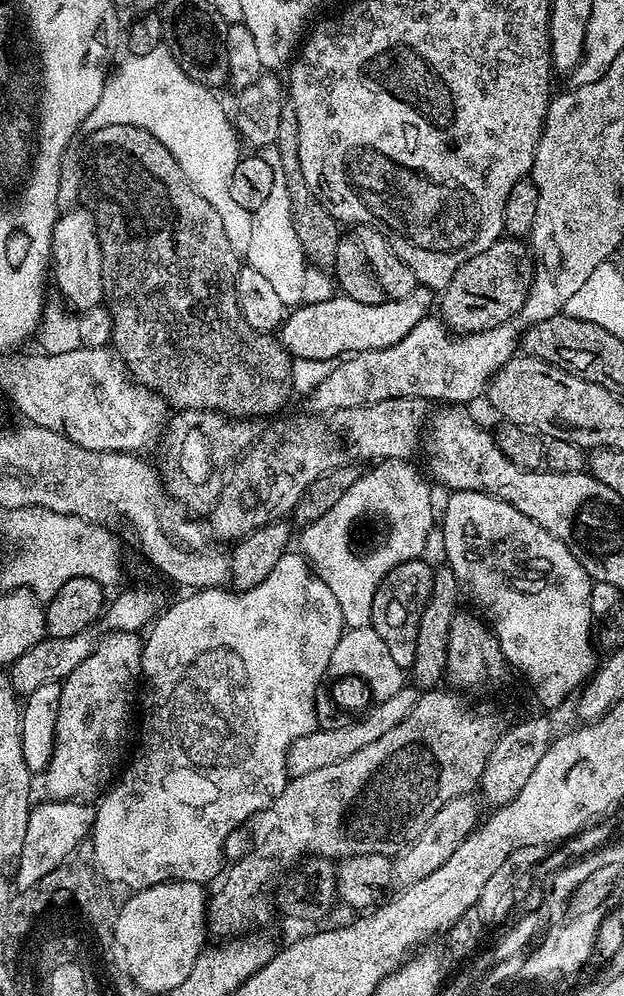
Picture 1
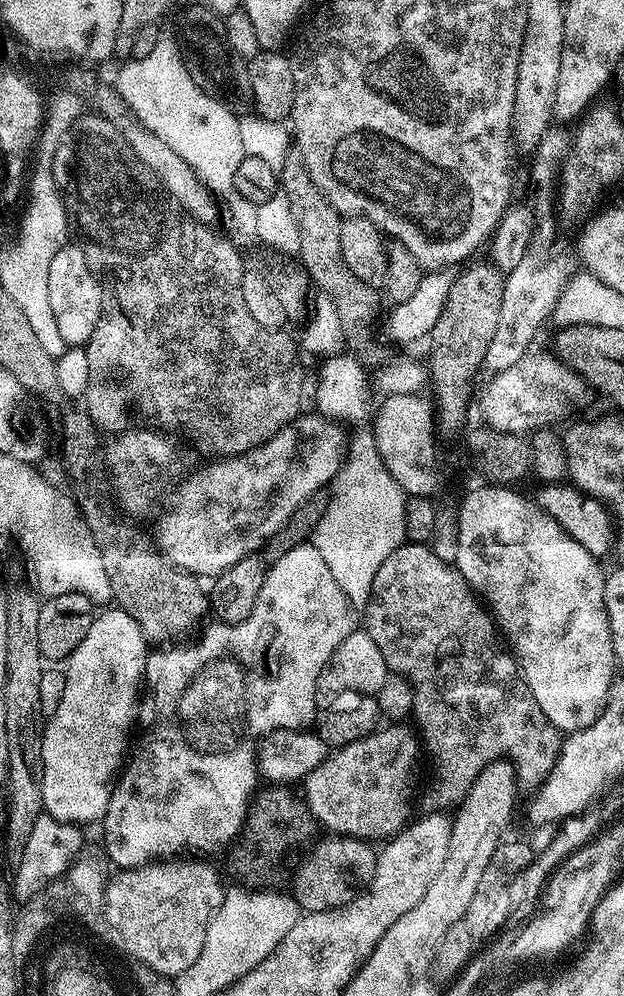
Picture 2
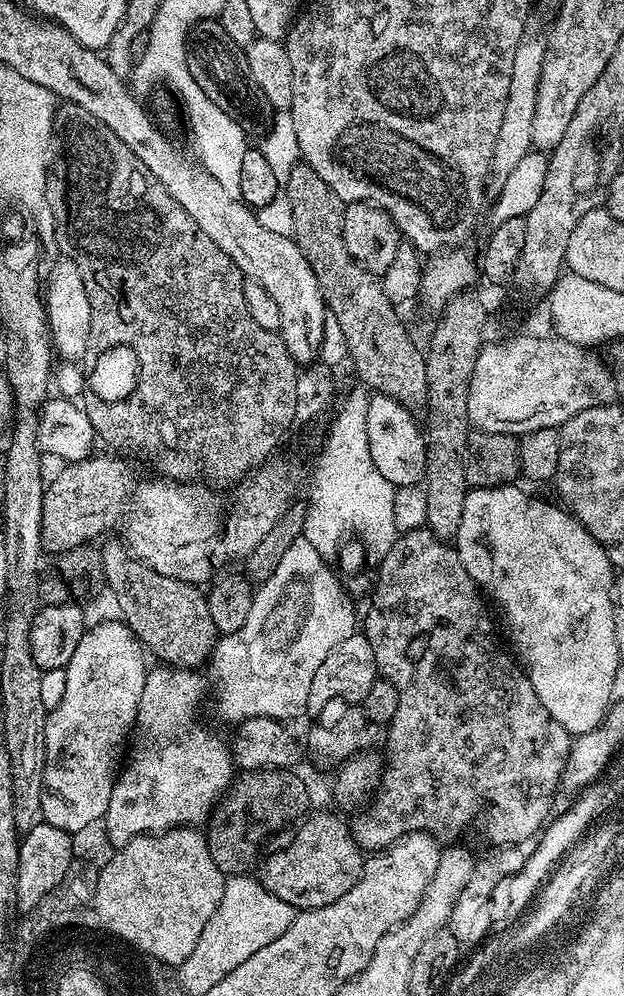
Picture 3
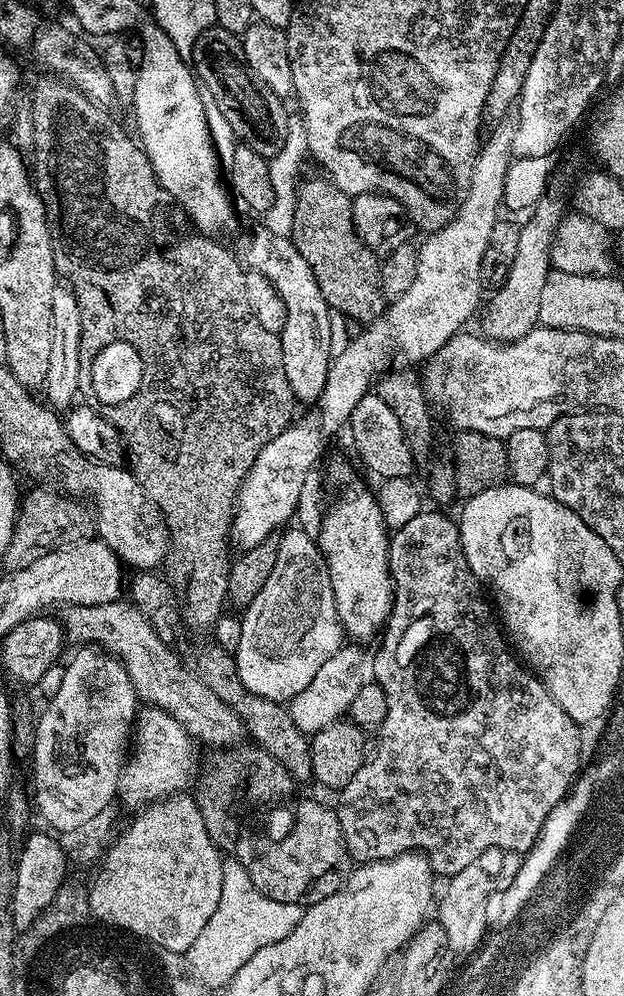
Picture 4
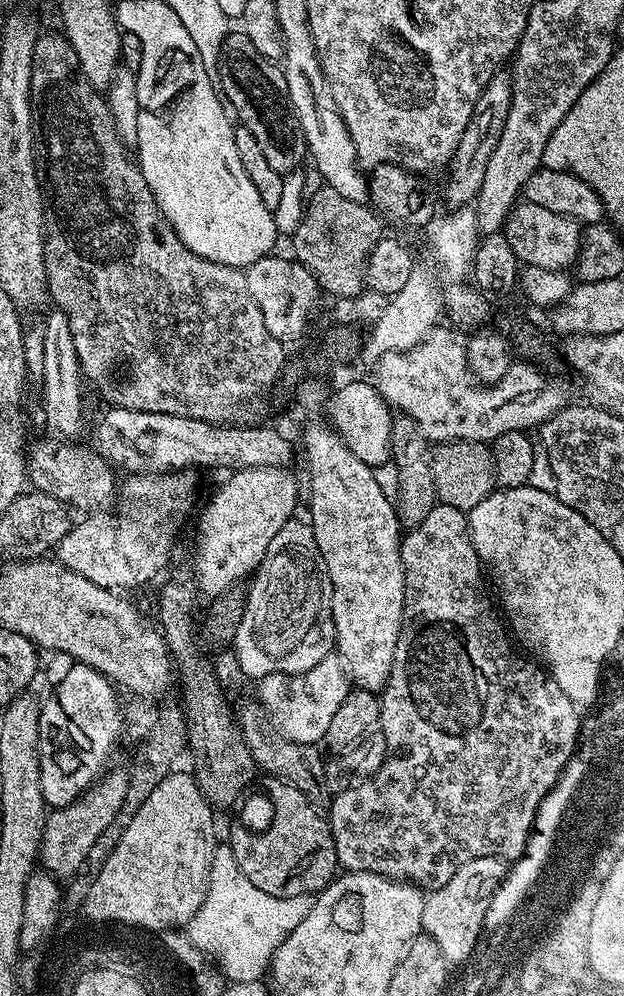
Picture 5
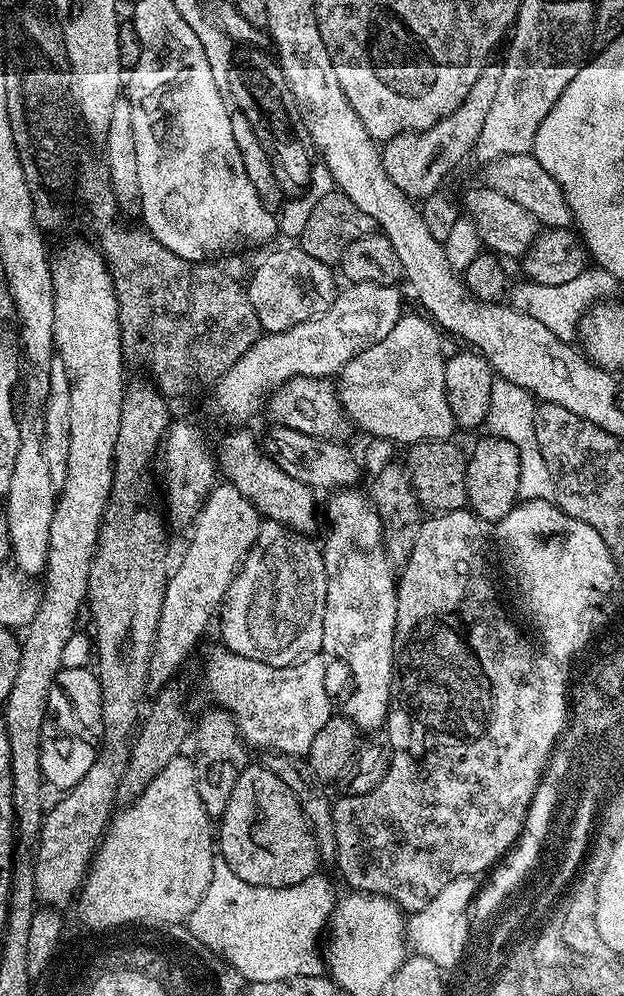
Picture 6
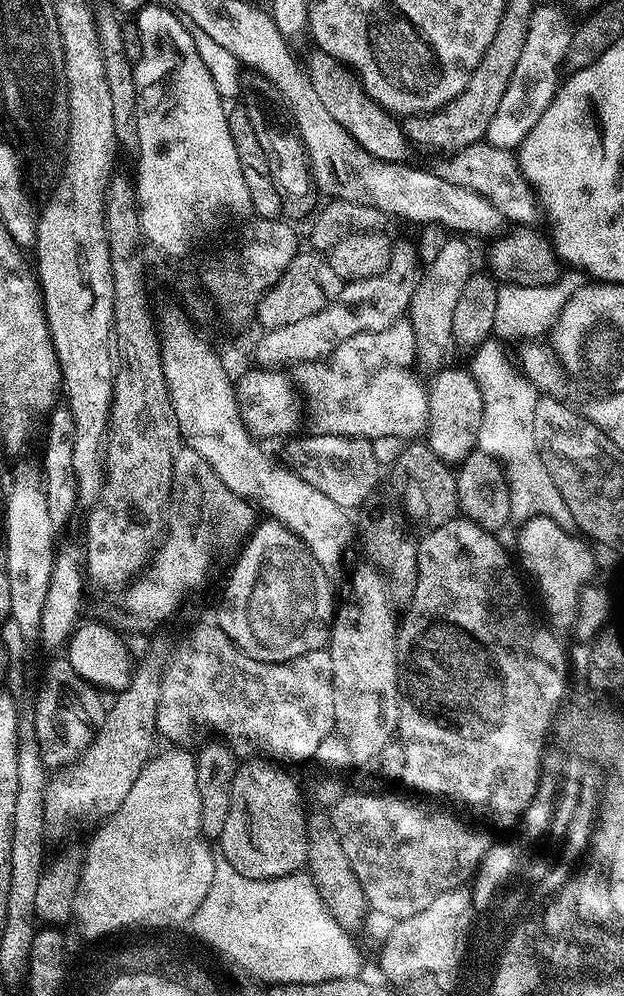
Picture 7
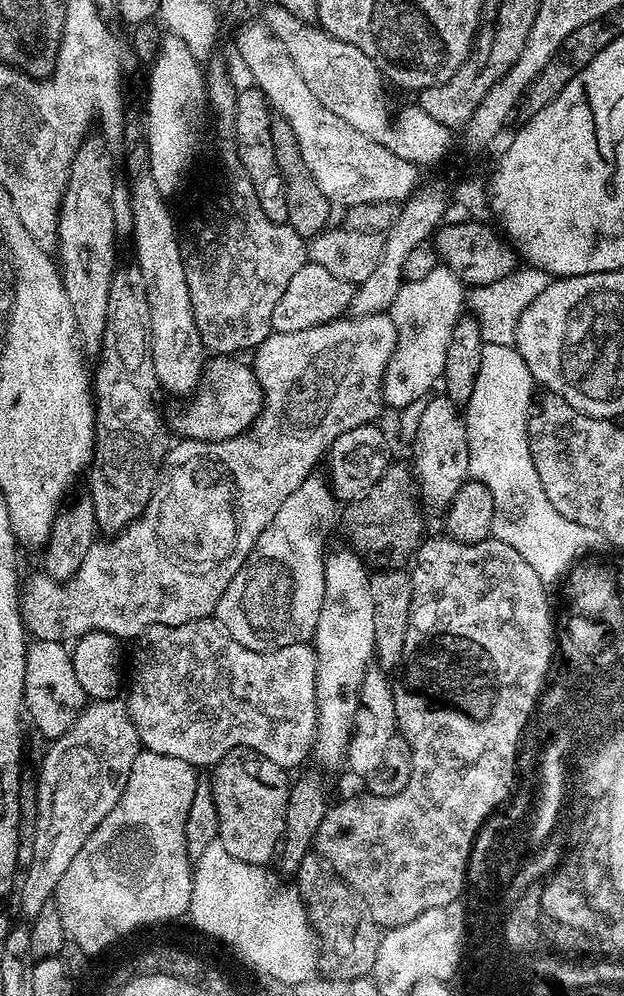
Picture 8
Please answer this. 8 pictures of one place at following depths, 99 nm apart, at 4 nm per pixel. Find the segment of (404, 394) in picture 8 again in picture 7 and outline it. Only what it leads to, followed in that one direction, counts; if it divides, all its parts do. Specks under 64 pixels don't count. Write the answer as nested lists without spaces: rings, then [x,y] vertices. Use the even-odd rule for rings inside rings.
[[[450,238],[446,246],[442,246],[438,258],[434,258],[434,262],[427,265],[426,275],[417,283],[412,295],[406,319],[412,323],[416,335],[416,364],[421,369],[422,367],[439,369],[445,363],[444,355],[452,344],[454,306],[458,306],[462,286],[466,286],[468,279],[474,275],[472,256],[468,253],[467,242],[469,243],[464,238]]]

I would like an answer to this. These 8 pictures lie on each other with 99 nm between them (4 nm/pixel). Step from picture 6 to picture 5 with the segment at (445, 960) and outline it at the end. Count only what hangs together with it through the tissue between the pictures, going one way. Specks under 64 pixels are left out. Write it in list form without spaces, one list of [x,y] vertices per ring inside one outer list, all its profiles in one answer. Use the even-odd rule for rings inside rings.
[[[501,856],[474,858],[474,862],[466,862],[466,866],[462,866],[450,882],[446,882],[446,886],[433,888],[425,895],[420,923],[423,935],[438,942],[449,965],[459,966],[472,958],[491,899],[503,883],[509,867],[509,861]]]

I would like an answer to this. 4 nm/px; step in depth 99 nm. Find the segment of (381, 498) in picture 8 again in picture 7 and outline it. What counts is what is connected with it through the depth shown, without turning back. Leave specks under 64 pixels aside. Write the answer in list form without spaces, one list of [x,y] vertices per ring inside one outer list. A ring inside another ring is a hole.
[[[409,442],[402,454],[391,461],[392,476],[400,483],[400,500],[404,503],[402,512],[409,521],[416,524],[428,524],[429,529],[442,526],[448,520],[457,519],[458,506],[456,472],[444,460],[430,450],[427,442]]]

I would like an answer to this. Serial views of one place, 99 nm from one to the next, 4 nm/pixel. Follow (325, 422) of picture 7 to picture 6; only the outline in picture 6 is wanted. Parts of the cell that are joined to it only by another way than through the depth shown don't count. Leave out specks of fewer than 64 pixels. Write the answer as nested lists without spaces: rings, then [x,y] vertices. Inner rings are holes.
[[[401,315],[394,330],[390,330],[382,342],[350,358],[350,362],[346,362],[346,366],[338,373],[338,395],[340,404],[344,407],[344,415],[359,431],[361,428],[362,431],[369,432],[369,437],[388,439],[396,446],[423,444],[425,440],[448,440],[451,432],[458,428],[446,394],[446,351],[444,352],[444,344],[440,341],[441,329],[427,315],[408,315]]]

